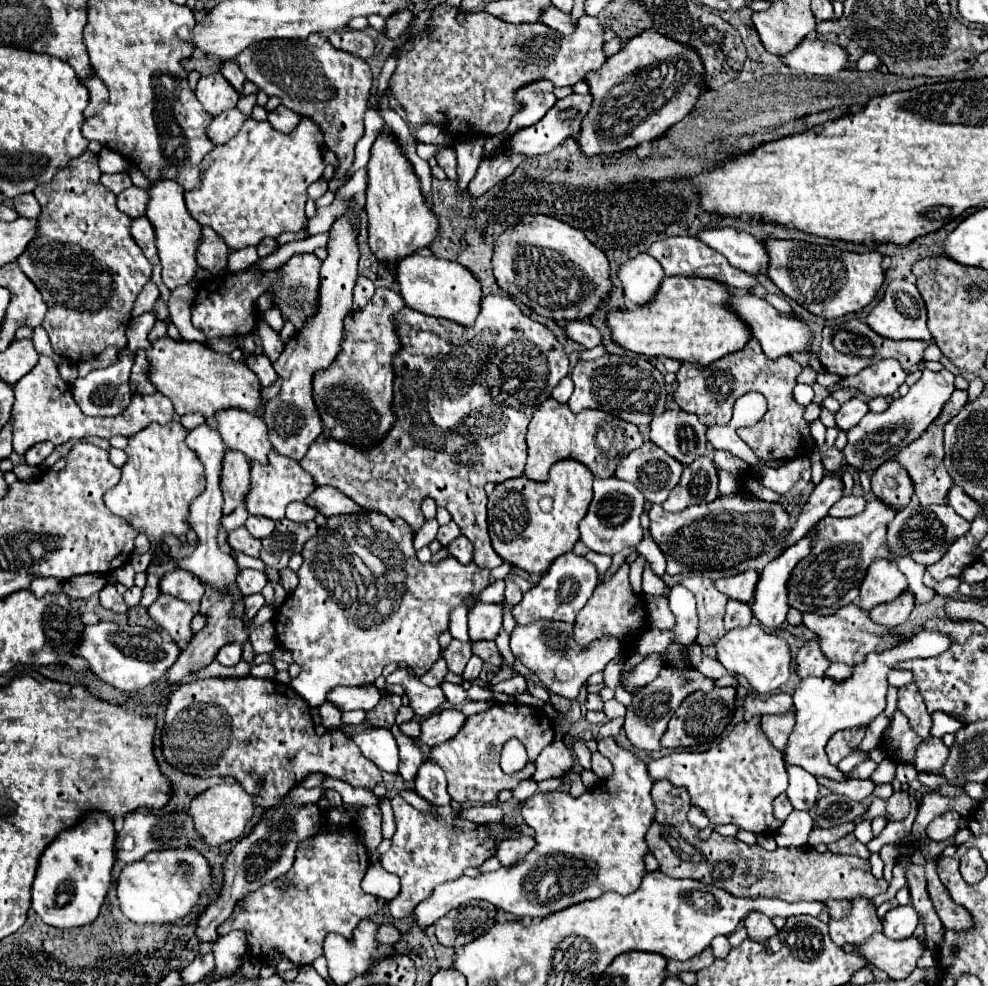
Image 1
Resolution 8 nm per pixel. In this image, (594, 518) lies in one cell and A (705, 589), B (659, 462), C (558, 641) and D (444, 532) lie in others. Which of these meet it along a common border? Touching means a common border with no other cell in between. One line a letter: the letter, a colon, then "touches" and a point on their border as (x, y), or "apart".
A: apart
B: touches (632, 484)
C: apart
D: apart

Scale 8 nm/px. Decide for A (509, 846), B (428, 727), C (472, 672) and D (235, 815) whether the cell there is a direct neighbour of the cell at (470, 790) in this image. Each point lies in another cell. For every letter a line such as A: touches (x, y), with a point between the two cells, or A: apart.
A: apart
B: touches (453, 736)
C: apart
D: apart

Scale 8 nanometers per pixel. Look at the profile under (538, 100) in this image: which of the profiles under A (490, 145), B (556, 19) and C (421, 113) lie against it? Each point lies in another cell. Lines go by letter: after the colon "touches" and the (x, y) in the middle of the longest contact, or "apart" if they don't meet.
A: touches (535, 122)
B: apart
C: touches (519, 100)

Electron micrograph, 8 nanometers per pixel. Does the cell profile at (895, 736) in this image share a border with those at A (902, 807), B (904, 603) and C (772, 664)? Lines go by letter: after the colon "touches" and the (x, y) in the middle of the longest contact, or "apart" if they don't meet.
A: apart
B: apart
C: apart

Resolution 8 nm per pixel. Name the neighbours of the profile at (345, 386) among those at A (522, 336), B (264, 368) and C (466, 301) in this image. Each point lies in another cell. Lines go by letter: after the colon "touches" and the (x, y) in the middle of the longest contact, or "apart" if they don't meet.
A: touches (391, 398)
B: apart
C: touches (402, 299)

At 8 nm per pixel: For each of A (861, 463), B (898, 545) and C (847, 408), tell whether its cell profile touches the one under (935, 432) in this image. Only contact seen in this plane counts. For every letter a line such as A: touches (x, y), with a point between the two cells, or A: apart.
A: touches (926, 429)
B: touches (930, 504)
C: apart

